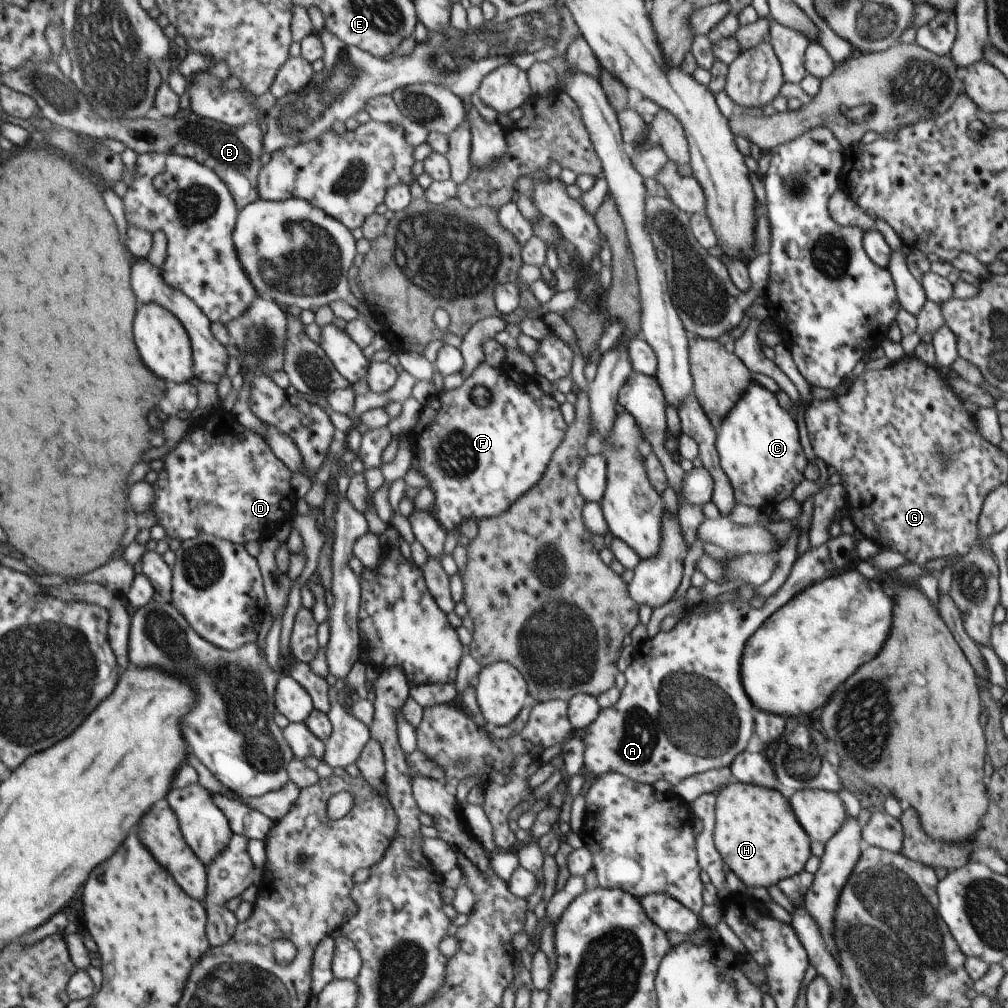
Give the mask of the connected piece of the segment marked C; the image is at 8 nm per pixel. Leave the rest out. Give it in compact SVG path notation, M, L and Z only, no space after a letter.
M750 380L740 400L726 414L716 428L716 442L720 466L731 483L736 503L760 508L766 500L781 500L780 490L786 480L792 480L789 493L804 481L804 468L809 461L800 444L798 426L789 412L780 407L774 393Z

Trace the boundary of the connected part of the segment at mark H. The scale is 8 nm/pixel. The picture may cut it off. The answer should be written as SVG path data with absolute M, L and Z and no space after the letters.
M742 782L728 784L716 795L714 804L714 833L713 840L716 850L722 860L746 887L774 886L794 875L799 875L804 871L806 862L812 855L811 841L808 834L798 822L798 818L792 809L792 804L788 798L784 798L777 789L764 788L758 784L747 784Z

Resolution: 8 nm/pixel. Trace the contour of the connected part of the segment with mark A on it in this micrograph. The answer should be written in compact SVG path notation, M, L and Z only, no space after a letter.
M847 528L834 540L797 556L786 582L768 596L762 608L718 600L716 610L708 614L692 610L672 630L660 631L636 648L632 664L624 671L626 686L618 702L602 708L596 720L584 728L582 772L598 777L618 773L648 785L662 779L678 785L688 776L730 766L746 750L755 726L755 710L742 686L746 642L798 592L846 568L856 546L850 534Z

